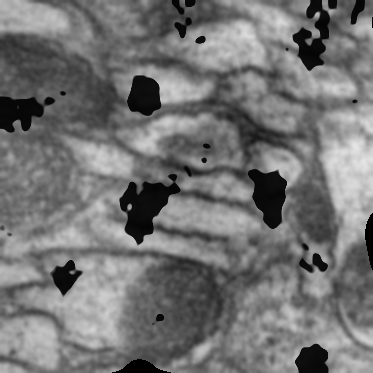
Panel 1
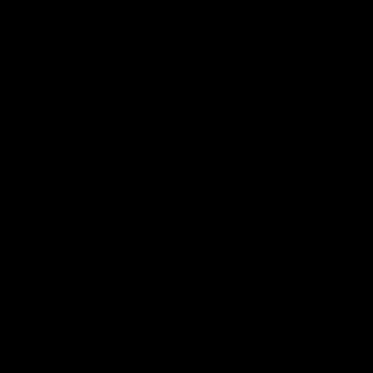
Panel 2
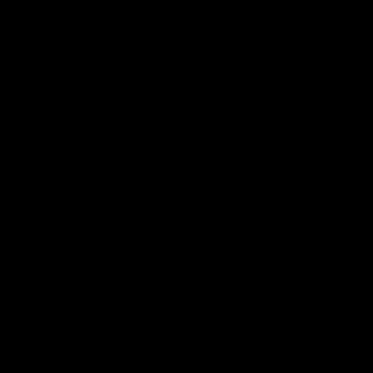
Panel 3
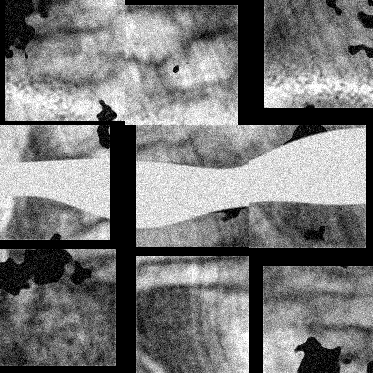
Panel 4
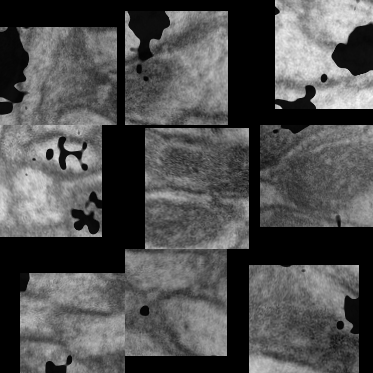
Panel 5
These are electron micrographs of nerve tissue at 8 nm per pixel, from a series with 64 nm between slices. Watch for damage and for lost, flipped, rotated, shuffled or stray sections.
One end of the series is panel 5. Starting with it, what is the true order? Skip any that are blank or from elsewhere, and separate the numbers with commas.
5, 4, 1

